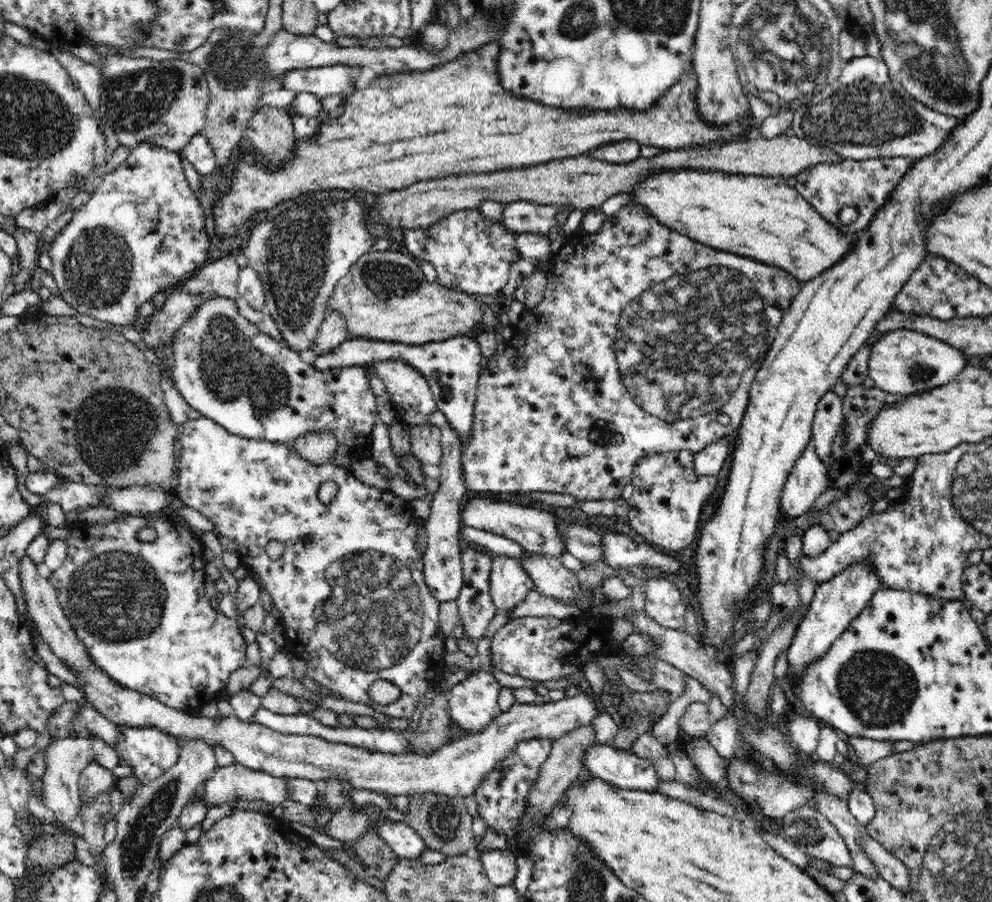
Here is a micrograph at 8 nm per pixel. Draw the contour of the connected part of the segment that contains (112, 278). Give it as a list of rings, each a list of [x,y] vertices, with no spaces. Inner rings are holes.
[[[141,142],[140,145],[131,149],[131,154],[121,167],[106,173],[98,180],[98,188],[92,194],[89,194],[90,202],[84,204],[80,210],[76,210],[74,216],[70,218],[70,222],[56,234],[56,238],[52,241],[52,248],[48,248],[48,254],[52,258],[52,279],[54,279],[56,287],[58,287],[59,296],[76,313],[86,314],[86,316],[102,320],[102,322],[110,322],[114,326],[134,326],[136,318],[139,317],[138,308],[144,302],[150,302],[156,294],[160,294],[165,290],[168,291],[168,288],[172,288],[172,286],[181,285],[197,273],[198,268],[204,267],[204,262],[206,262],[208,252],[210,252],[210,236],[206,232],[204,210],[202,210],[200,200],[194,195],[194,191],[184,174],[182,163],[178,158],[179,154],[179,151],[171,151],[166,147],[152,145],[150,142]]]

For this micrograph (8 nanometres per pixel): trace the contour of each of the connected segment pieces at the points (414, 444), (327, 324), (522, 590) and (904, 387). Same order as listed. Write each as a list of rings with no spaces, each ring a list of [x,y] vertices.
[[[433,424],[411,425],[409,430],[410,452],[422,464],[439,466],[442,458],[441,429]]]
[[[329,313],[328,316],[320,324],[318,336],[314,340],[314,348],[312,353],[318,356],[323,356],[338,349],[347,338],[347,328],[344,325],[344,320],[339,313]]]
[[[492,555],[489,583],[496,608],[508,611],[520,606],[535,587],[520,561],[508,555]]]
[[[908,329],[893,330],[883,333],[871,346],[869,376],[880,390],[906,397],[952,382],[964,370],[967,360],[970,357],[936,338]]]

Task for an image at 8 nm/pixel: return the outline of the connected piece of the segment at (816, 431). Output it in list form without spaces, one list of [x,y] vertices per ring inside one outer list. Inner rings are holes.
[[[833,390],[819,398],[813,420],[812,439],[818,459],[829,466],[831,446],[842,420],[842,399]]]

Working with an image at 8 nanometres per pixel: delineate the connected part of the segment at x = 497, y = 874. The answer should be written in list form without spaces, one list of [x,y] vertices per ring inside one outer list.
[[[508,848],[503,851],[484,850],[478,856],[492,885],[512,885],[516,874],[516,855]]]

